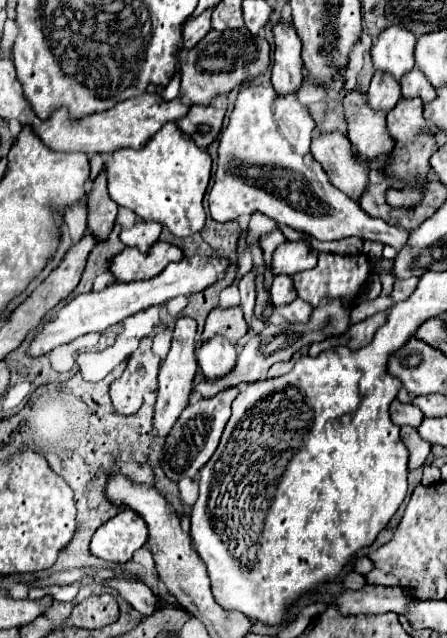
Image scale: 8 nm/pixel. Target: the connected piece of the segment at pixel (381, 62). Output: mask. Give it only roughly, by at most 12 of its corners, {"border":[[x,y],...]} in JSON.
{"border":[[396,25],[372,43],[378,71],[400,79],[414,67],[416,35]]}

